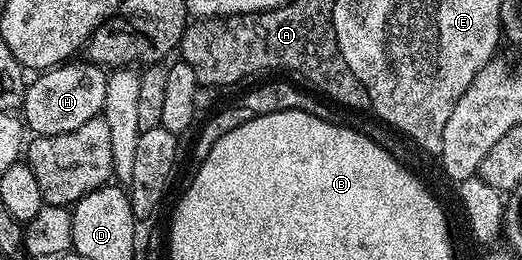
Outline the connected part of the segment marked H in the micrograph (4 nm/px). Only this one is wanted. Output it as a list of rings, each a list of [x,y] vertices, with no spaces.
[[[66,62],[58,64],[56,68],[42,71],[40,74],[28,81],[25,89],[25,102],[23,105],[24,123],[37,136],[58,136],[64,132],[75,130],[83,126],[83,122],[98,119],[104,113],[105,99],[107,98],[107,82],[109,77],[106,69],[88,62]]]

